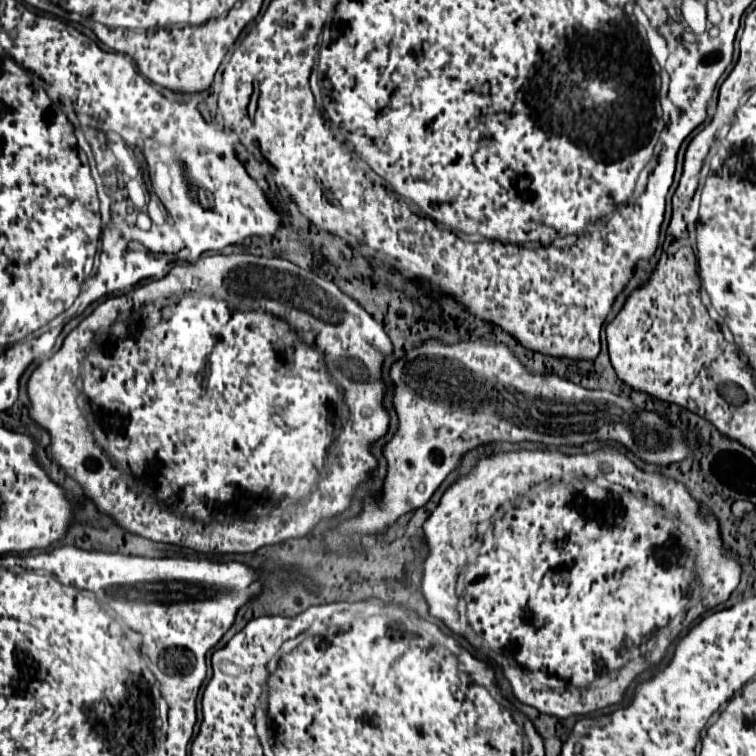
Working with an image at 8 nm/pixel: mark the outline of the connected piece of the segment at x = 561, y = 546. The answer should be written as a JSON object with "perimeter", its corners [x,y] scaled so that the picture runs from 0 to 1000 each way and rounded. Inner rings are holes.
{"perimeter":[[[798,589],[795,594],[790,594],[784,599],[766,599],[758,604],[742,599],[739,594],[687,594],[687,597],[657,597],[657,599],[636,602],[631,607],[628,618],[618,628],[610,628],[586,652],[581,668],[560,692],[560,716],[565,721],[565,737],[560,742],[557,784],[567,800],[567,811],[575,819],[583,819],[599,837],[612,840],[639,866],[657,872],[657,880],[663,880],[665,893],[671,896],[673,906],[676,906],[679,896],[687,898],[687,903],[681,901],[676,906],[676,914],[689,930],[702,933],[713,943],[721,943],[721,946],[729,946],[737,951],[750,951],[755,946],[776,946],[776,943],[784,943],[790,938],[821,930],[832,903],[843,893],[848,893],[856,882],[872,880],[874,872],[880,869],[880,861],[885,858],[888,848],[903,832],[909,832],[914,827],[914,808],[927,816],[925,806],[933,808],[933,806],[940,806],[946,800],[959,798],[967,790],[967,784],[975,779],[983,753],[972,737],[959,734],[956,713],[954,713],[954,702],[951,702],[951,689],[940,679],[930,681],[930,705],[922,705],[925,700],[919,700],[919,697],[927,697],[925,681],[927,681],[927,665],[919,663],[909,652],[906,642],[901,642],[898,636],[890,636],[874,626],[848,623],[816,591]],[[806,628],[816,628],[813,639],[806,636]],[[618,716],[620,716],[620,721],[626,716],[631,718],[628,721],[628,737],[623,742],[607,739],[607,745],[604,745],[602,739],[604,739],[607,729],[618,721]],[[610,753],[612,753],[612,758],[610,758],[612,761],[610,763],[612,766],[610,769],[612,784],[604,787],[602,774],[604,774],[604,763],[607,763]]]}

